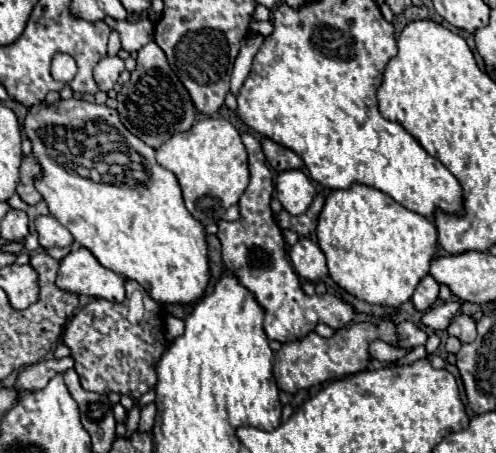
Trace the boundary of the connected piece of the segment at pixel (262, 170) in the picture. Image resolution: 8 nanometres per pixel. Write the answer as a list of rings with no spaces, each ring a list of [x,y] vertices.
[[[243,134],[243,144],[249,152],[249,170],[251,182],[239,200],[239,220],[235,222],[217,222],[223,262],[233,272],[239,282],[255,296],[255,300],[263,306],[265,317],[263,328],[269,340],[291,342],[307,336],[317,322],[339,330],[349,324],[353,318],[353,308],[331,294],[323,296],[305,296],[299,278],[287,260],[287,248],[283,240],[283,232],[273,218],[271,212],[271,194],[273,194],[273,176],[265,162],[259,140],[253,134]]]

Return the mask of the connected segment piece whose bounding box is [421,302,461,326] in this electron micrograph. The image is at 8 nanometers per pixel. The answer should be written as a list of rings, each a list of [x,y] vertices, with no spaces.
[[[451,302],[451,306],[447,306],[447,304],[435,306],[433,310],[427,310],[421,316],[421,324],[431,324],[435,320],[441,320],[441,322],[447,322],[447,326],[449,326],[449,322],[459,314],[459,308],[461,308],[461,304],[457,304],[457,302]]]

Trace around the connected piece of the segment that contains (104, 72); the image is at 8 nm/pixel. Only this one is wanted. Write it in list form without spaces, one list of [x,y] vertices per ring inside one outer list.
[[[119,56],[103,58],[93,70],[93,76],[95,76],[99,90],[103,90],[103,92],[111,90],[117,84],[117,78],[123,70],[125,70],[125,66],[123,66],[123,60]]]

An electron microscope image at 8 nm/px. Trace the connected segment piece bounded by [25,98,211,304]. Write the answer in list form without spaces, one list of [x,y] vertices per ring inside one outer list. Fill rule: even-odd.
[[[59,100],[51,106],[47,106],[45,102],[33,106],[25,118],[25,134],[27,138],[33,142],[33,152],[43,168],[43,178],[35,182],[35,188],[41,192],[43,200],[47,202],[49,206],[49,212],[53,218],[57,218],[75,238],[77,244],[81,244],[83,248],[91,250],[91,254],[109,270],[121,274],[123,278],[129,278],[129,280],[135,280],[139,282],[145,292],[161,302],[161,304],[193,304],[195,300],[199,300],[209,284],[209,250],[207,250],[207,240],[205,240],[205,228],[199,220],[195,220],[185,204],[183,204],[183,194],[181,194],[181,186],[175,178],[173,172],[161,168],[155,160],[155,150],[151,146],[147,146],[143,140],[139,140],[137,136],[133,136],[119,120],[119,114],[117,110],[109,108],[109,106],[99,106],[99,104],[91,104],[91,102],[85,102],[85,100]]]

